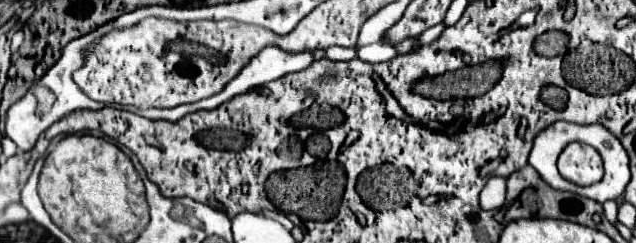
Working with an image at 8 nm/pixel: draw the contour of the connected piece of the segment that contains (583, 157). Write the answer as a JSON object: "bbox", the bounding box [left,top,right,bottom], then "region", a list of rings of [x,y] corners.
{"bbox":[558,142,604,186],"region":[[[572,142],[558,158],[558,170],[562,178],[578,186],[590,186],[604,176],[600,154],[582,142]]]}

